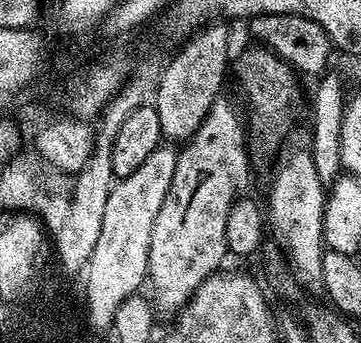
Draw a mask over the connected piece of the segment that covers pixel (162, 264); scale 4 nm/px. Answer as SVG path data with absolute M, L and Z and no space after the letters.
M218 99L207 111L203 123L199 123L199 131L180 146L175 163L175 175L171 179L171 187L167 190L167 199L163 199L163 207L159 207L159 215L155 215L155 227L151 227L151 247L149 248L148 284L153 284L151 301L156 312L180 313L191 299L191 295L205 281L222 268L221 260L227 257L227 215L234 201L249 185L249 153L247 148L247 125L233 105L226 99Z

